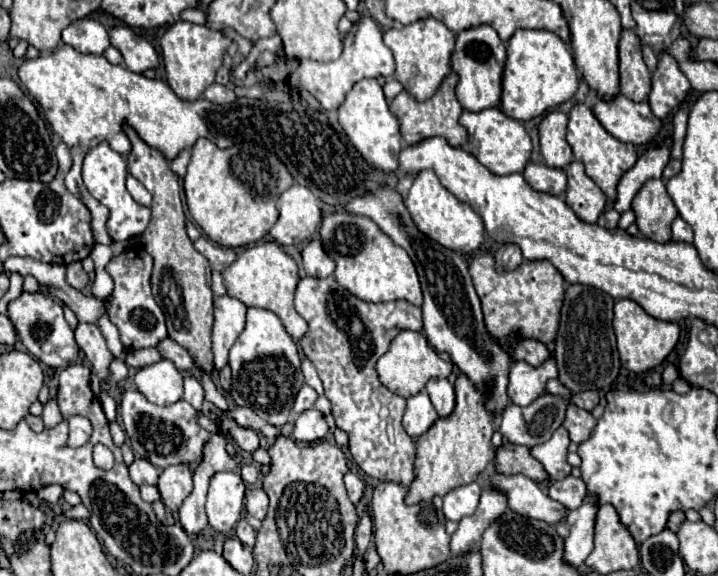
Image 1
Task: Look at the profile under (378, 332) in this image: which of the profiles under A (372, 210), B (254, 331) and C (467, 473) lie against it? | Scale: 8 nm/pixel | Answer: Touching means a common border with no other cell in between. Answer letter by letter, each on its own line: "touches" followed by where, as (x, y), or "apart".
A: touches (422, 318)
B: touches (299, 350)
C: touches (414, 462)

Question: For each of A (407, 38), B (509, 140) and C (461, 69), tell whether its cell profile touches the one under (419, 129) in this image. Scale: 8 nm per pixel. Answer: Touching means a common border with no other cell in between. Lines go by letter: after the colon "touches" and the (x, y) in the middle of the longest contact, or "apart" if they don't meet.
A: touches (428, 97)
B: touches (463, 127)
C: touches (455, 90)

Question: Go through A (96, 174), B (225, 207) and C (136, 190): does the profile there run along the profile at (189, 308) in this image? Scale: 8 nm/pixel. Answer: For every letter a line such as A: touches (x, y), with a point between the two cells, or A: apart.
A: touches (148, 223)
B: touches (185, 209)
C: touches (143, 187)

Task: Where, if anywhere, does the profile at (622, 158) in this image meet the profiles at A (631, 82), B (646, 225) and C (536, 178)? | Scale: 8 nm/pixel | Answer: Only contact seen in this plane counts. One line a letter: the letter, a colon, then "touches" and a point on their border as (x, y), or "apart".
A: apart
B: apart
C: apart

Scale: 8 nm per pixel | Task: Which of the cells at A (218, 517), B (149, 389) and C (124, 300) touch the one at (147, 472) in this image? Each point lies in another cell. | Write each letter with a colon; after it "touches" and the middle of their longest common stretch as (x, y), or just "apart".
A: apart
B: apart
C: apart

